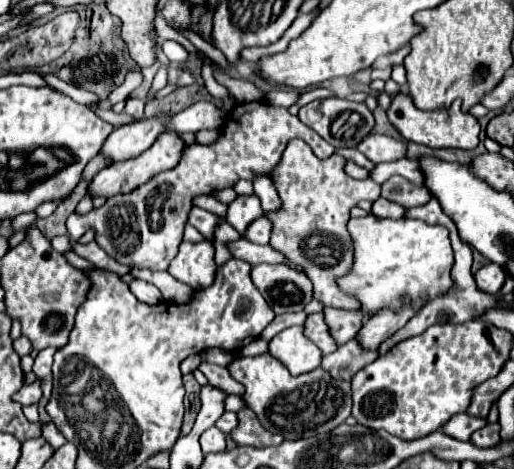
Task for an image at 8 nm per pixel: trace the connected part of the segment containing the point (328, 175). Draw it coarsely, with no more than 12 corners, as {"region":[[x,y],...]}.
{"region":[[291,140],[273,172],[271,246],[305,268],[313,298],[337,288],[353,264],[349,210],[377,200],[345,158]]}

